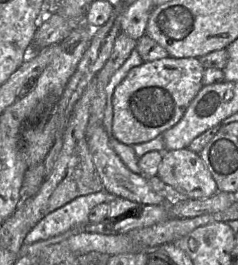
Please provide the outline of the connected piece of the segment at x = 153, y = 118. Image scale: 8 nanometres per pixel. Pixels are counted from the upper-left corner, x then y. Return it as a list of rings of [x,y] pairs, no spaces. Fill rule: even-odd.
[[[174,58],[143,62],[132,68],[124,80],[115,88],[113,94],[112,135],[126,145],[137,145],[148,142],[164,131],[176,125],[183,117],[186,109],[203,86],[204,68],[198,58]]]

